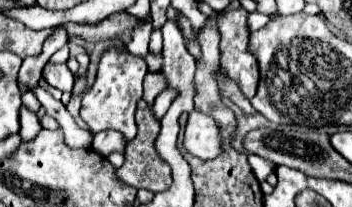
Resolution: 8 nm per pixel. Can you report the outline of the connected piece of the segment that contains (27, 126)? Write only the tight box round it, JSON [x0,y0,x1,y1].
[19,105,41,141]

